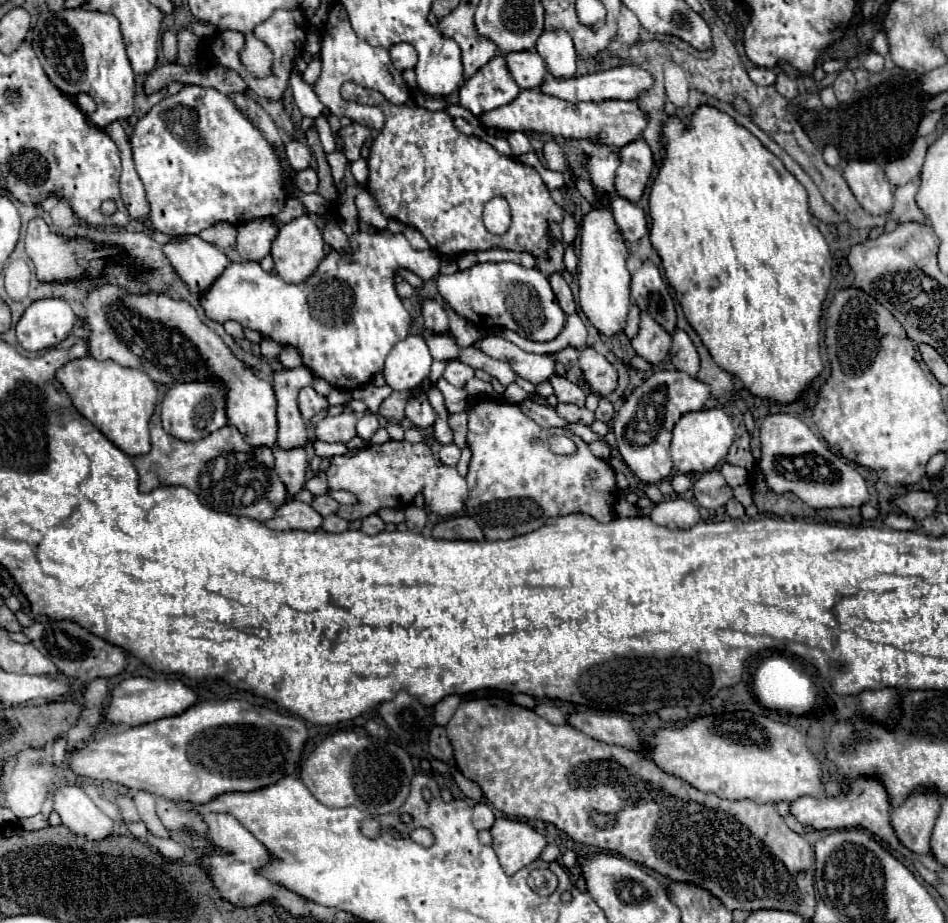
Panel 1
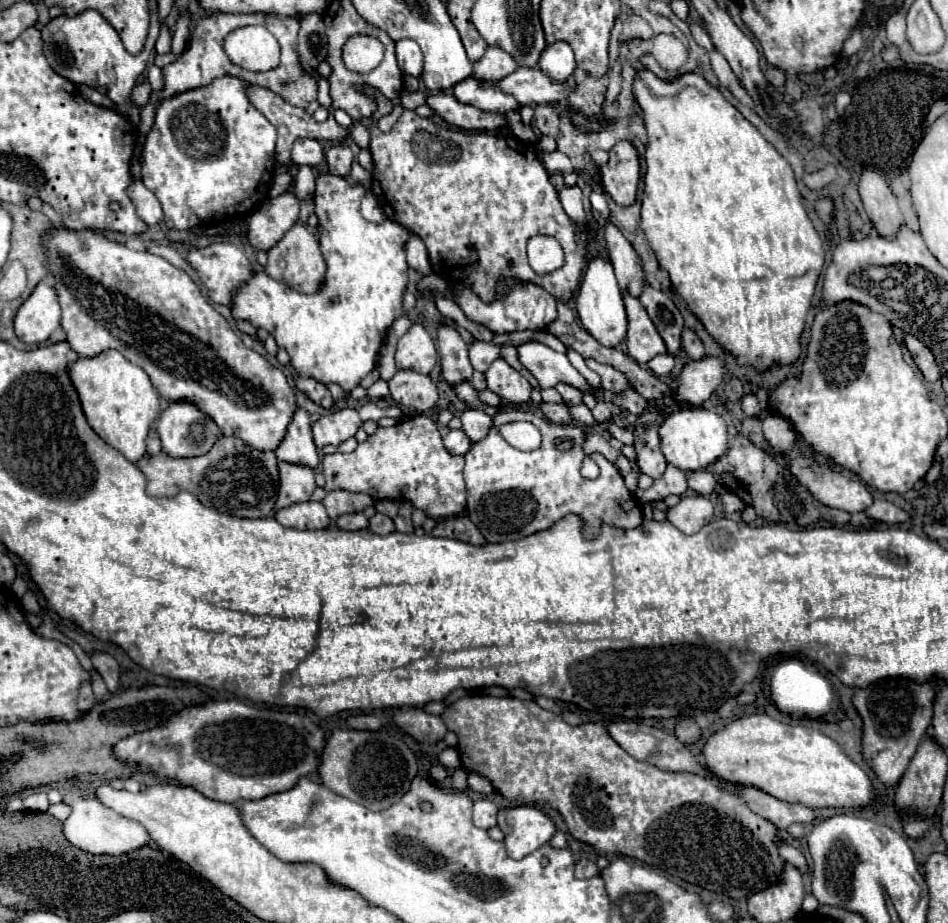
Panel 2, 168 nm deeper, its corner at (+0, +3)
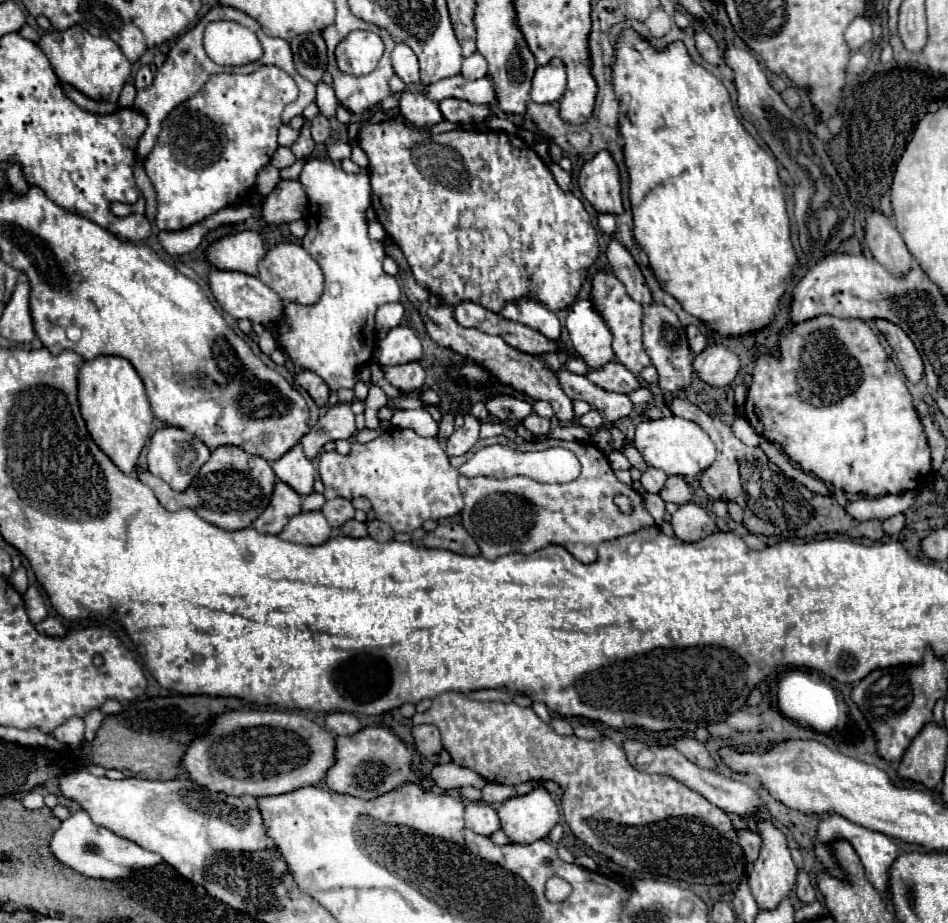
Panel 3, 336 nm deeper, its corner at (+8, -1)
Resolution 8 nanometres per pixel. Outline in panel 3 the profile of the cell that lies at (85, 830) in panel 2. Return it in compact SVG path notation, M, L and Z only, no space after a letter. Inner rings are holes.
M79 809L73 813L69 819L61 821L61 827L55 831L51 839L51 851L55 857L71 867L77 873L83 873L87 877L97 877L97 879L123 879L131 871L143 869L143 867L153 867L161 863L161 857L157 853L151 853L137 843L131 843L129 839L123 839L105 827L99 827L91 823L87 811Z

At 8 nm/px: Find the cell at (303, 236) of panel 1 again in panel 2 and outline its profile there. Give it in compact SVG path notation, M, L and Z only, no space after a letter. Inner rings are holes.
M303 223L293 225L285 233L285 237L267 251L265 273L271 275L273 279L279 279L281 283L289 285L291 289L295 289L299 293L311 295L311 293L319 291L319 287L323 285L323 279L325 279L325 271L327 271L327 265L325 265L321 249L319 249L319 241Z

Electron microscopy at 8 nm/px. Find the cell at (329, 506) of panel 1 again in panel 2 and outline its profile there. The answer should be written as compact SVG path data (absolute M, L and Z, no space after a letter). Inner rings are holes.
M331 491L323 499L323 505L331 519L337 519L347 513L363 511L365 507L373 505L373 499L365 493L351 493L351 491Z

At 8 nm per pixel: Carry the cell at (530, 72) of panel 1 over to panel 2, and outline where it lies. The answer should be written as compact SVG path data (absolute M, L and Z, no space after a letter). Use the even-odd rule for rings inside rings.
M487 47L485 55L473 63L473 77L481 81L503 79L517 69L515 59L497 47Z

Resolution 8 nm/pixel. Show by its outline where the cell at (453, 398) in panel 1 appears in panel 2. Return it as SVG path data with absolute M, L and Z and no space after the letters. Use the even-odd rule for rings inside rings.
M467 409L463 415L461 415L461 421L463 421L463 431L467 433L467 437L471 441L481 441L487 431L491 429L491 423L493 423L493 417L487 415L485 411L475 411L475 409Z

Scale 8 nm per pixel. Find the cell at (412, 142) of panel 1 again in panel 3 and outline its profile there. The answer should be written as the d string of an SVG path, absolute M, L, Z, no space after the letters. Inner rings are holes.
M391 119L391 121L381 121L381 123L363 123L361 131L359 131L359 147L369 157L371 207L373 207L379 223L383 225L387 235L397 243L397 247L405 253L415 281L419 285L423 285L427 291L439 293L441 303L459 305L461 301L471 301L471 303L483 305L485 309L489 309L493 313L499 313L501 305L505 305L507 301L517 301L519 297L527 295L529 291L541 303L545 303L551 311L567 309L575 301L575 297L581 289L581 283L587 277L589 267L597 261L597 255L599 255L597 235L595 235L595 229L591 225L589 213L585 211L583 203L571 191L563 191L555 183L549 167L541 161L541 157L521 137L517 137L513 133L501 133L501 131L489 131L489 133L483 133L483 131L449 131L449 133L431 135L429 131L423 131L419 127L409 127L401 121Z

